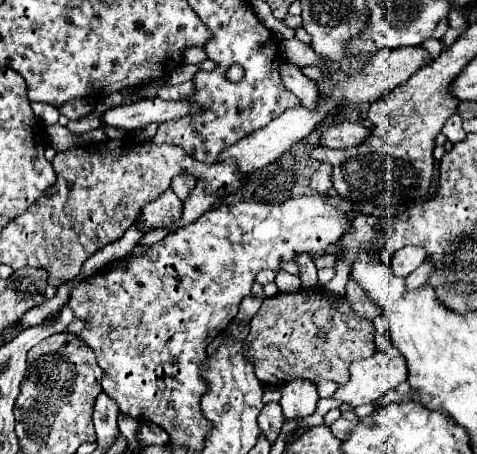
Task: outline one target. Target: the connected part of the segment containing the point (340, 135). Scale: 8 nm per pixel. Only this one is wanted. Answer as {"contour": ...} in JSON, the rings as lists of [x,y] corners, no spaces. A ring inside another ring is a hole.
{"contour":[[[342,121],[342,123],[336,123],[336,125],[328,127],[326,131],[322,131],[320,143],[330,149],[346,149],[346,147],[360,145],[366,135],[370,135],[370,131],[364,125],[352,123],[352,121]]]}

